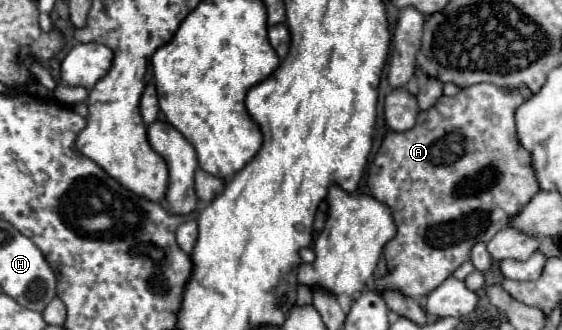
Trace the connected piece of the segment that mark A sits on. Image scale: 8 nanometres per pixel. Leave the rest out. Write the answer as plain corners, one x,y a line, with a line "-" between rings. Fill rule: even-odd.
480,83
462,89
454,97
442,95
436,105
418,113
412,129
402,133
390,131
386,135
370,165
368,187
378,201
392,209
398,233
384,245
388,275
376,279
376,291
396,289
408,297
428,295
462,263
470,261
470,251
476,243
488,243
500,229
506,229
540,191
532,155
520,145
516,135
514,113
524,101
518,89

